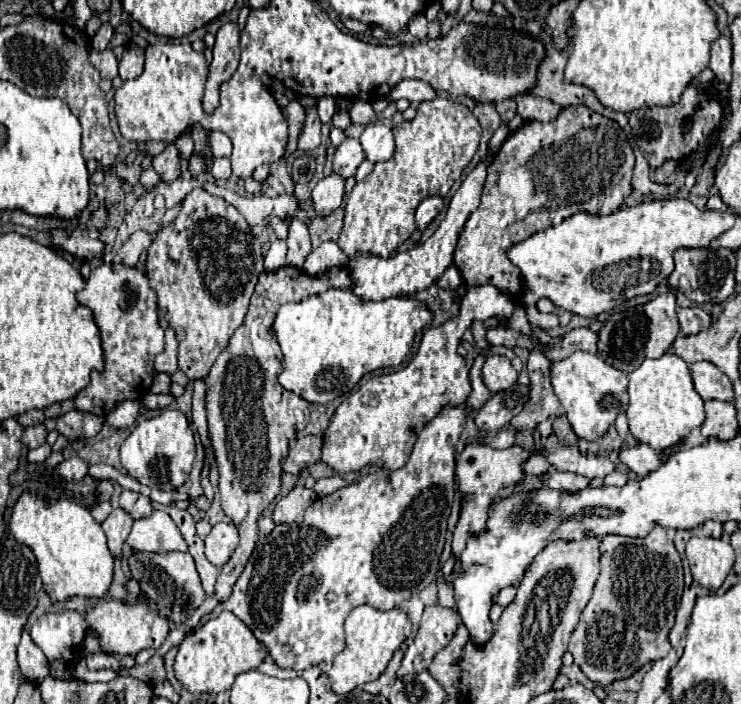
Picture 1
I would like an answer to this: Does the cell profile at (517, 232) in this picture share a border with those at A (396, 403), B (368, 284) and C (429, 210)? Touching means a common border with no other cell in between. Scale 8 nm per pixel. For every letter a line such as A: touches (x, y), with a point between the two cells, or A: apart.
A: touches (492, 285)
B: touches (472, 212)
C: apart

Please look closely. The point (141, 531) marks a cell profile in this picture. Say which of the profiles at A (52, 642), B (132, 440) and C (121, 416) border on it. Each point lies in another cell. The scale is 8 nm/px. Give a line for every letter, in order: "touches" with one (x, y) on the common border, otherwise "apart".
A: apart
B: apart
C: apart

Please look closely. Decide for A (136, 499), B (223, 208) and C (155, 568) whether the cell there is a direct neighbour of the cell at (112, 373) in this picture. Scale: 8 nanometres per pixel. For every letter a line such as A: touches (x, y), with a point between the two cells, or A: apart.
A: apart
B: touches (153, 290)
C: apart

